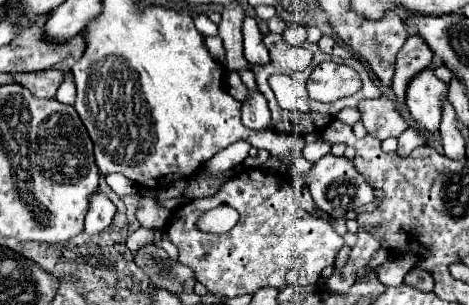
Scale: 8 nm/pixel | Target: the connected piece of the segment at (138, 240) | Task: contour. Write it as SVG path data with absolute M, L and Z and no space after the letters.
M138 228L130 238L128 238L128 248L132 252L140 250L142 246L148 246L148 244L154 244L154 232L148 230L148 228Z

